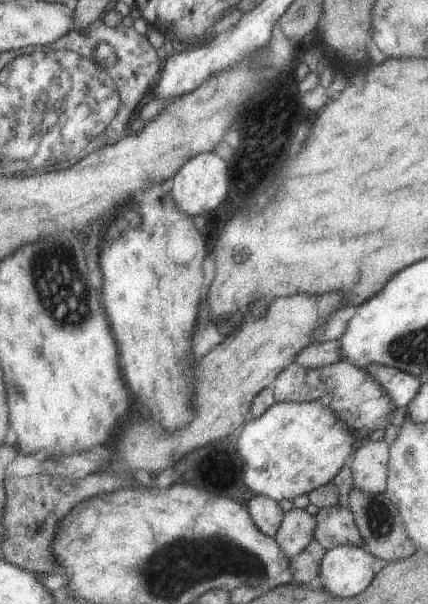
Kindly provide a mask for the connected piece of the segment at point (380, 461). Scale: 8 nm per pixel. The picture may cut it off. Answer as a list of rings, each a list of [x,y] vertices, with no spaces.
[[[362,441],[353,453],[352,486],[365,493],[385,492],[388,473],[388,445],[385,441]]]

